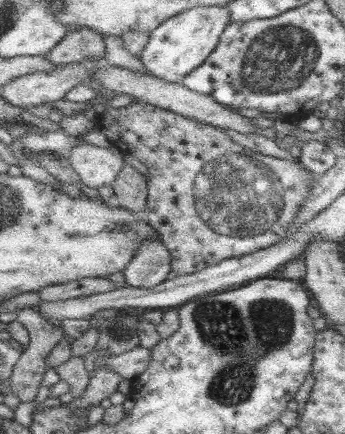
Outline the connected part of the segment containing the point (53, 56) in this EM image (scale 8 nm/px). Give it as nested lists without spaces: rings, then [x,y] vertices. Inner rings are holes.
[[[75,29],[60,42],[46,57],[57,66],[78,63],[87,59],[101,59],[106,53],[104,37],[96,31]]]

